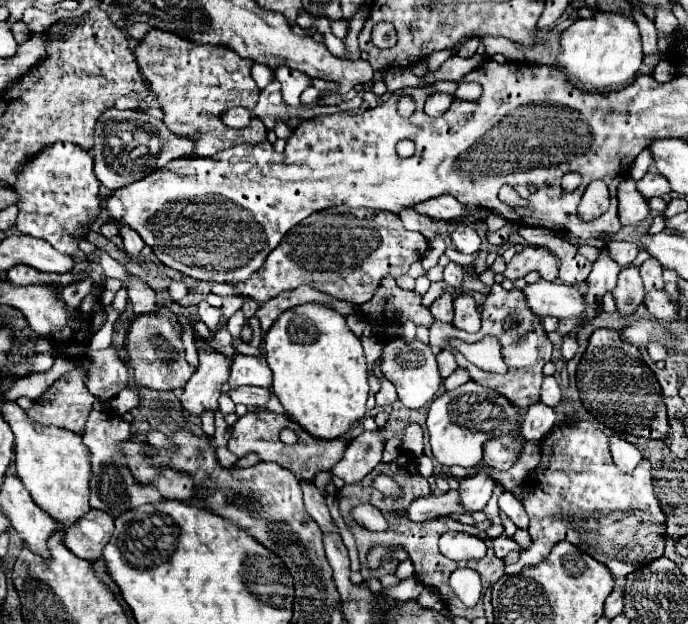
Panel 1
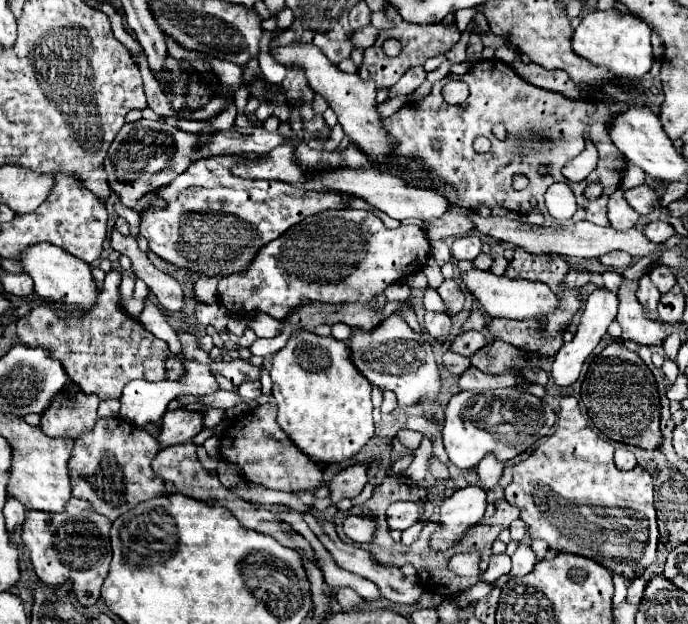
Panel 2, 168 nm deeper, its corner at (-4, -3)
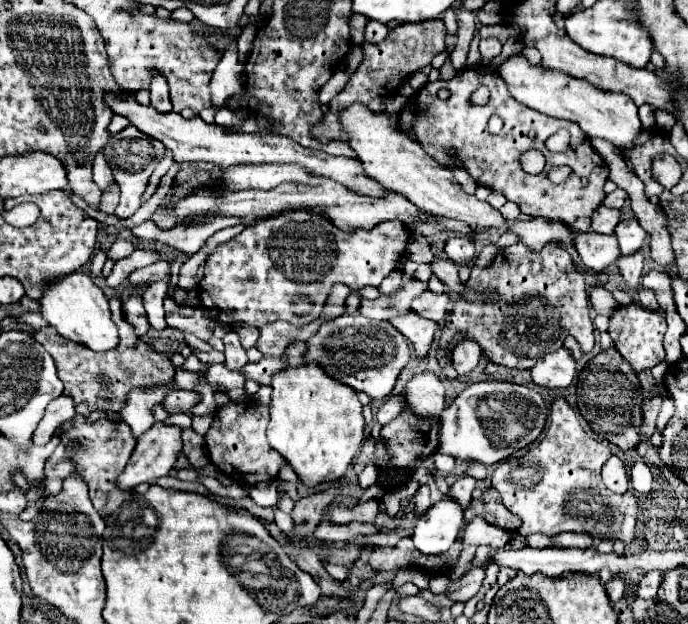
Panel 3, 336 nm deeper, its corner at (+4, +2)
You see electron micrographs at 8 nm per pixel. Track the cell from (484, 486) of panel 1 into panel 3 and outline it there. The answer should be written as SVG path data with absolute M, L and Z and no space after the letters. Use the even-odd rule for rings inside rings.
M444 496L420 516L412 532L412 540L422 554L442 554L460 538L462 528L464 508L458 500Z

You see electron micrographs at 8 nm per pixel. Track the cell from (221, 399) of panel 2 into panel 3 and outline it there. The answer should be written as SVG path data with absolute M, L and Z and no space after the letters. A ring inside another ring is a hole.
M178 390L178 392L170 392L170 396L166 396L164 400L164 408L170 410L170 414L176 412L190 412L190 408L194 408L200 402L200 392L186 392L186 390Z

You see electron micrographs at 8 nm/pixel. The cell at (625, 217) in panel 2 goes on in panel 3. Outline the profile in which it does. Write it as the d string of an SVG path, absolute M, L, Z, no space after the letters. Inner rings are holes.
M600 206L592 216L592 230L598 234L614 234L620 222L620 210Z

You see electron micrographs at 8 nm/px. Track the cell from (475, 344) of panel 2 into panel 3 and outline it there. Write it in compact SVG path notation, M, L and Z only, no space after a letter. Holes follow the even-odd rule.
M462 340L452 352L454 368L458 374L468 374L480 360L480 346L474 340Z

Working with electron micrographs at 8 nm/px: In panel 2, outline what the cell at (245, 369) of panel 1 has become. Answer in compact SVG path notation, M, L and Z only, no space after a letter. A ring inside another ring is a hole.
M246 381L238 387L238 393L244 397L244 399L258 399L262 395L260 391L260 381Z

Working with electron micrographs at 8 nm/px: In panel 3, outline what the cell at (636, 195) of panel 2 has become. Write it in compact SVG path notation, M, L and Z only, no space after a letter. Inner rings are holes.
M616 188L614 192L610 192L610 194L606 194L606 198L604 198L604 206L608 206L608 208L622 208L624 206L624 202L628 200L628 192L626 190L622 190L622 188Z

